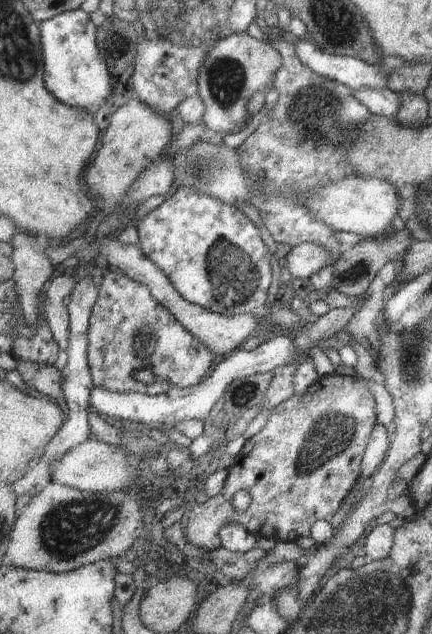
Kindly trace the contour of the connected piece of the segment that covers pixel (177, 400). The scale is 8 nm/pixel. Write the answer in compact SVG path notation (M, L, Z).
M278 335L261 343L251 352L237 350L220 359L210 372L198 385L187 388L173 388L165 394L148 396L138 392L126 394L116 393L104 388L92 388L90 401L88 403L98 412L104 413L109 419L122 419L126 423L146 423L149 427L164 425L166 429L174 428L182 420L198 418L208 419L210 411L218 403L218 399L224 395L226 388L237 379L254 374L273 372L276 367L295 362L296 360L311 360L308 356L300 356L291 343L291 338L285 335Z

